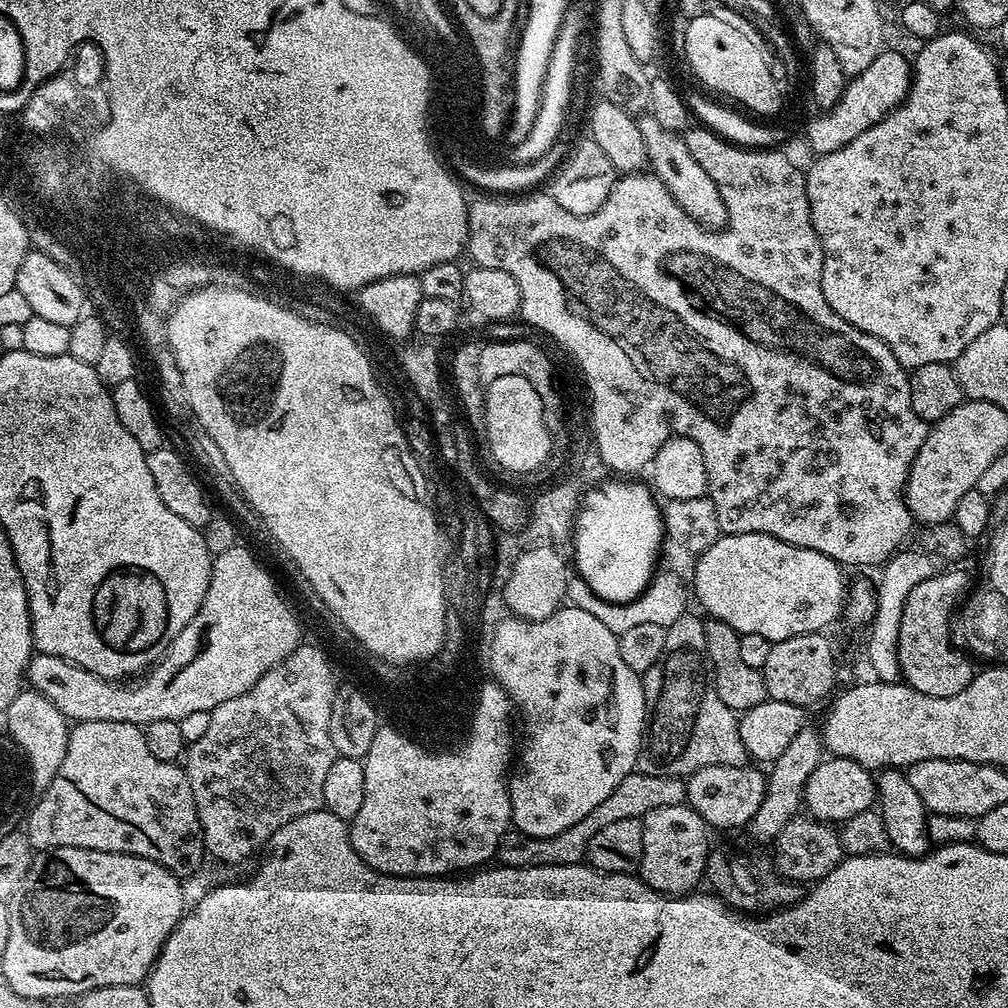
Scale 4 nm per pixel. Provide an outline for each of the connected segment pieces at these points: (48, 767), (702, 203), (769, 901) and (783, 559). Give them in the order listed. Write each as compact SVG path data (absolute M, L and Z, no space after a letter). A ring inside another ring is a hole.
M22 690L16 695L14 702L10 702L6 719L13 742L24 751L23 759L28 766L30 781L37 790L47 788L59 772L60 763L66 754L70 722L58 710L58 706L50 702L50 698L31 690Z
M644 114L637 119L638 130L642 130L642 142L646 146L647 159L650 161L651 171L666 186L666 190L671 194L673 202L688 215L696 224L703 224L709 230L720 230L727 225L728 211L726 202L722 202L720 187L698 166L698 158L690 154L681 135L666 130L659 125L658 118L650 114Z
M713 847L708 853L708 864L704 868L707 883L712 883L711 891L719 896L730 908L745 914L767 914L782 908L797 904L806 891L805 885L797 884L794 880L786 880L773 871L771 859L764 856L751 856L748 852L735 852L732 848Z
M761 532L721 535L705 552L699 553L692 584L707 615L726 622L741 634L762 634L771 642L807 632L824 632L827 624L840 620L846 603L845 569L826 554L809 548L795 548Z

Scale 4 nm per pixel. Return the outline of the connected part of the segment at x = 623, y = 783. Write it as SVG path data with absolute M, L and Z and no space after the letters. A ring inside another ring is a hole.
M633 770L622 779L616 781L616 789L605 798L594 810L585 812L584 816L574 822L562 834L554 834L550 838L534 838L524 836L512 830L504 837L498 860L505 868L537 868L538 866L570 866L579 864L587 857L590 838L598 834L605 826L619 822L621 818L643 818L650 810L658 810L658 806L683 804L686 800L686 784L678 776L655 776L639 770Z

